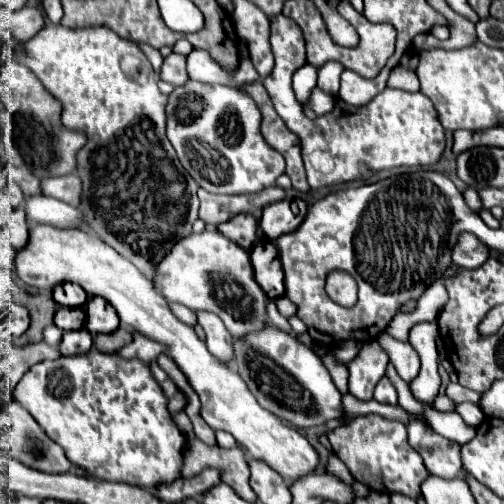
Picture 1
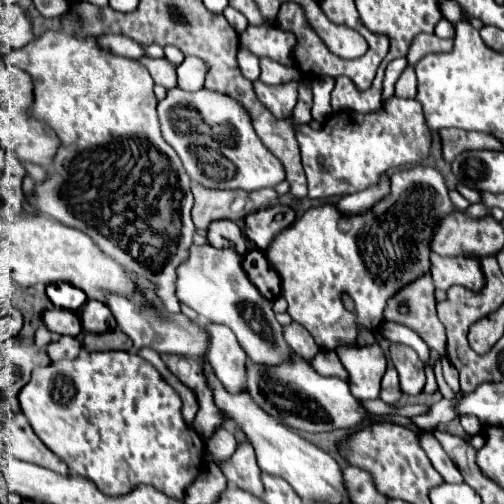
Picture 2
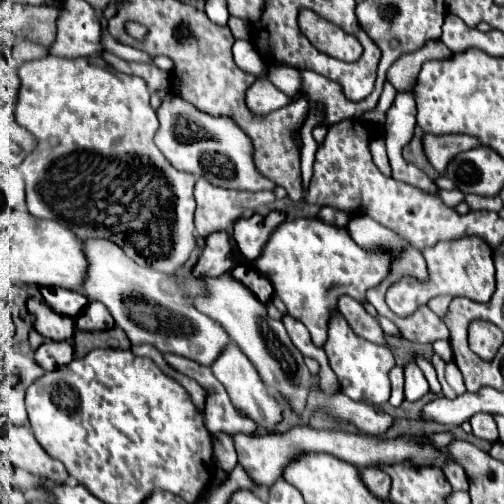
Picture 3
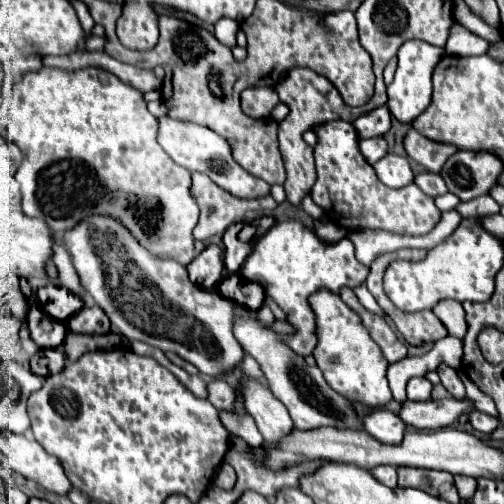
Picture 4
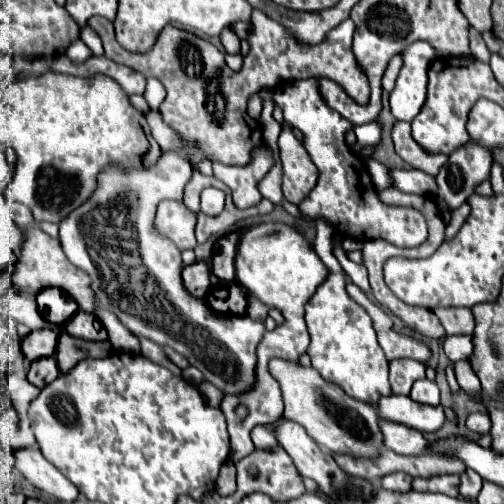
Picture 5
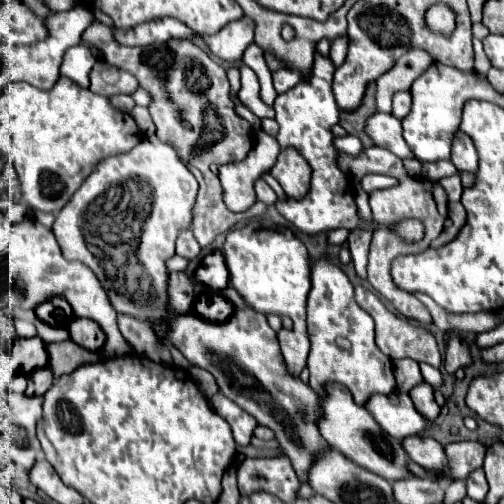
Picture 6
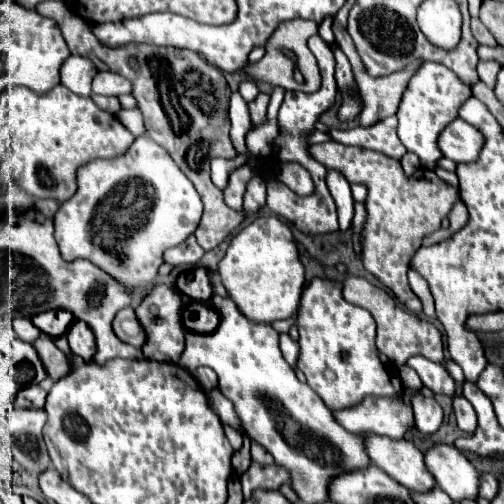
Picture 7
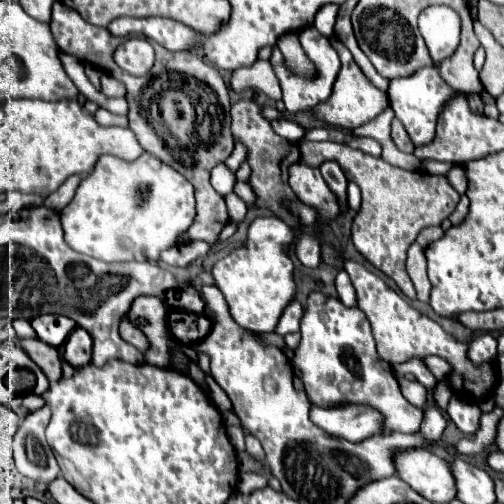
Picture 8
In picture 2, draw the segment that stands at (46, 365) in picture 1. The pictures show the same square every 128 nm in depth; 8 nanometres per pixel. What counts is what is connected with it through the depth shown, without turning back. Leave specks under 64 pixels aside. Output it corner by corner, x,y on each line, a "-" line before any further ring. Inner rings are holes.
80,350
74,360
60,360
46,368
36,368
30,382
20,390
20,408
34,434
66,462
70,474
92,480
108,496
126,496
136,486
150,484
176,500
184,500
186,488
206,464
206,444
194,426
184,420
178,392
150,362
132,352

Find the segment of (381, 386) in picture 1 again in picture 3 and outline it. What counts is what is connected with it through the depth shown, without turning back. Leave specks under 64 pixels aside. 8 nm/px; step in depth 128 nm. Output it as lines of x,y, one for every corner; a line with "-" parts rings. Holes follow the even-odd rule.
394,366
390,370
390,384
392,384
390,404
400,406
404,400
404,366

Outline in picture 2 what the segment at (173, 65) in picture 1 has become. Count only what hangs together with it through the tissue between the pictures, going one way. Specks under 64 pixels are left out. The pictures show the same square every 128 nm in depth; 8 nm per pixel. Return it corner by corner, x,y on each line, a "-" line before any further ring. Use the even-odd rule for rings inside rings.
144,56
144,58
140,58
138,62
148,68
148,72
150,72
150,76
152,76
154,84
160,84
160,86
164,86
164,88
176,86
176,68
174,68
170,62
166,62
166,58
152,60
152,58
146,58
146,56

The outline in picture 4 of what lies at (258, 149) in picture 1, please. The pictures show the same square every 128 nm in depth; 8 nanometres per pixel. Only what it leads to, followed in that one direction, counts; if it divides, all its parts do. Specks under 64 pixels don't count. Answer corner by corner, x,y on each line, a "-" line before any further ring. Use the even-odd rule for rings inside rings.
170,116
158,118
158,144
164,148
164,152
182,168
190,172
204,172
208,174
220,188
230,192
236,198
242,200
254,200
262,198
270,192
270,184
264,182
262,178
252,176
244,168
240,168
228,150
228,142
222,140
222,136
216,136
216,132
198,126
198,124
184,124
180,120
172,120

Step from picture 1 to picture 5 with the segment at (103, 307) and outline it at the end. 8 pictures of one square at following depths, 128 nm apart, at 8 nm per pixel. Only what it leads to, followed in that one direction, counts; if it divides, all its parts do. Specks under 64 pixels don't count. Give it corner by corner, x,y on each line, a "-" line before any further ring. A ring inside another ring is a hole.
76,312
76,316
72,316
72,320
68,320
68,324
64,324
64,330
76,338
82,340
90,340
90,342
102,342
106,340
106,328
100,322
98,316
94,314
86,314
86,312

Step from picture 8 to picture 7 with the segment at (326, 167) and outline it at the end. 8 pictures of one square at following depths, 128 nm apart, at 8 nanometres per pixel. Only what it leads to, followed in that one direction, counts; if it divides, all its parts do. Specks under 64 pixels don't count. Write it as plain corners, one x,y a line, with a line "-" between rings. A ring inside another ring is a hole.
328,170
326,184
338,208
339,230
344,232
350,228
352,218
354,218
354,200
350,194
350,184
338,170

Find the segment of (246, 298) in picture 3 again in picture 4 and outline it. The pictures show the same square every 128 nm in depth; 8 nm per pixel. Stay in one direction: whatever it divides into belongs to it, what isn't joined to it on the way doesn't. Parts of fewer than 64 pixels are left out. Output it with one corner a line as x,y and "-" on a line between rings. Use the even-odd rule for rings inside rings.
254,314
238,316
234,334
236,334
238,342
242,344
242,348
258,360
258,364
268,380
268,388
288,408
288,412
294,420
294,426
298,430
314,430
314,428
324,428
324,426
332,426
332,428
340,428
340,430
344,430
344,428
364,430
362,416
356,412
354,404
328,386
320,368
308,366
302,356
292,352
280,340
280,334
274,334
260,322
256,322

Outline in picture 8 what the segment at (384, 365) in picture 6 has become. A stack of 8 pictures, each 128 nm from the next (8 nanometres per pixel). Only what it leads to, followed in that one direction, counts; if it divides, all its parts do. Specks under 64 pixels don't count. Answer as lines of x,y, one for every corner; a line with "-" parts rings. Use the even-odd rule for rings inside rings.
312,292
308,298
308,310
304,312
300,332
302,332
302,340
300,340
298,348
294,350
292,362
302,370
302,382
304,382
306,394
310,396
312,402
316,402
318,406
324,406
324,408
332,408
332,406
340,406
340,404
368,404
382,414
384,432
408,434
408,432
416,432
420,428
424,410
412,406
402,396
390,364
378,358
368,318
364,316
364,312
360,312
360,308
346,308
336,298
326,298
322,292
-
342,382
350,384
348,392
342,390

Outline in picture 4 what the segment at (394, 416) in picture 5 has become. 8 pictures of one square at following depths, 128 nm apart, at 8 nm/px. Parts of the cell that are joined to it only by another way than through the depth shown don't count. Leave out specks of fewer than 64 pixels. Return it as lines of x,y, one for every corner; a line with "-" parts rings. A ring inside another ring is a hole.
406,400
398,412
400,420
412,428
418,430
440,430
456,422
456,418
472,410
472,404
468,400
428,400
428,402
412,402

